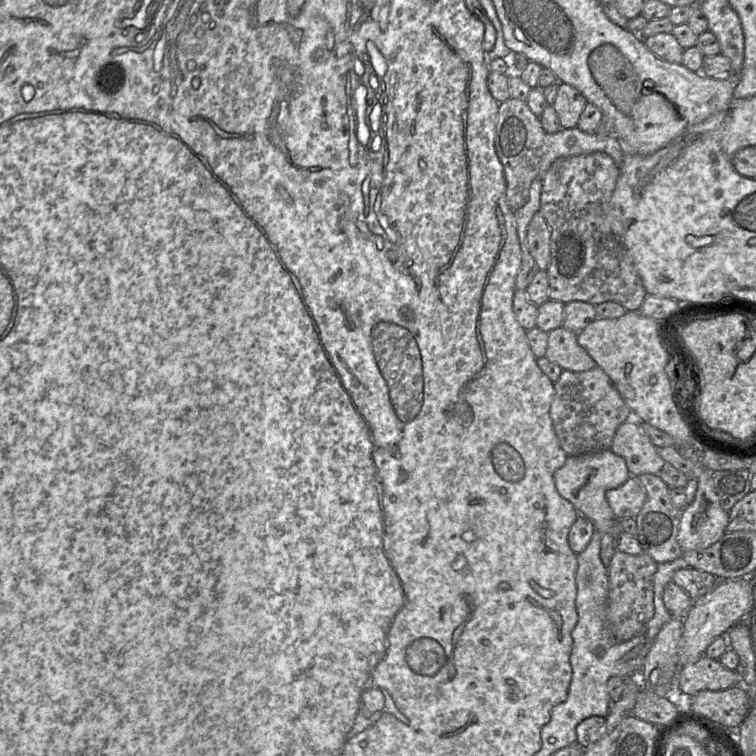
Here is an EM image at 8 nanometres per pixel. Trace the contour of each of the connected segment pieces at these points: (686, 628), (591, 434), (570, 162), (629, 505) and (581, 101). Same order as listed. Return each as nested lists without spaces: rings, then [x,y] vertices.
[[[735,577],[719,580],[705,596],[693,601],[683,619],[681,647],[678,654],[679,670],[697,662],[705,655],[707,647],[718,637],[726,635],[735,624],[745,621],[754,606],[753,588],[750,577]]]
[[[597,366],[584,372],[563,370],[554,383],[554,391],[550,417],[559,444],[568,456],[610,449],[618,427],[627,420],[634,419],[631,409],[610,378]]]
[[[594,152],[590,154],[561,157],[556,159],[542,179],[542,193],[540,197],[539,211],[545,218],[550,229],[550,263],[546,270],[549,280],[549,299],[562,302],[563,304],[567,304],[572,301],[583,301],[593,304],[594,306],[604,302],[615,302],[623,306],[627,311],[639,312],[644,299],[647,296],[647,292],[640,276],[634,268],[630,256],[619,238],[612,231],[606,216],[608,213],[608,203],[615,190],[619,174],[619,165],[608,154],[604,152]]]
[[[639,476],[630,478],[620,487],[607,490],[605,497],[616,520],[635,518],[646,501],[646,490]]]
[[[561,83],[553,103],[563,129],[575,128],[588,101],[573,86]]]

